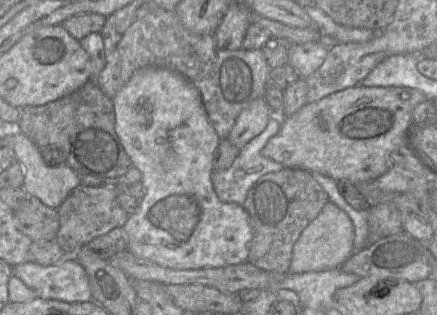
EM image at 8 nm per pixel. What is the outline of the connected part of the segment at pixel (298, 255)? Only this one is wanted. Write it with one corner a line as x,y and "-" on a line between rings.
328,202
302,231
292,250
289,274
322,272
340,268
354,253
354,227
348,215

